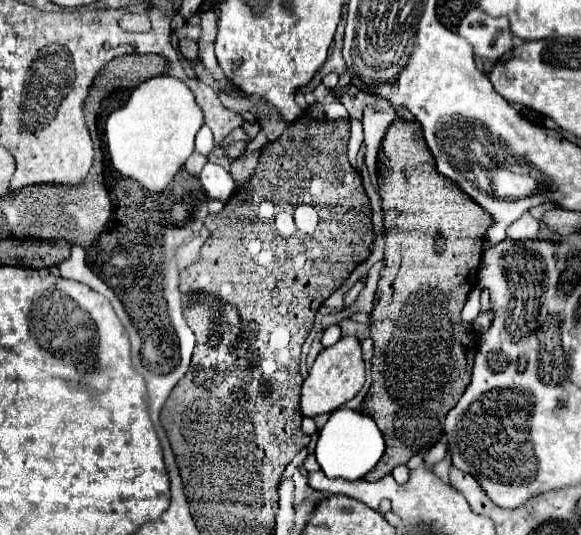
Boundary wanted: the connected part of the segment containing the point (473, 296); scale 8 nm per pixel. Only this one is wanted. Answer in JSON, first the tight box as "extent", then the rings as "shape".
{"extent":[462,287,480,329],"shape":[[[474,287],[472,291],[470,291],[470,295],[468,295],[468,301],[466,301],[466,305],[464,305],[464,309],[462,309],[462,323],[468,327],[468,329],[472,329],[472,323],[474,323],[474,319],[478,317],[478,313],[480,313],[480,287]]]}

